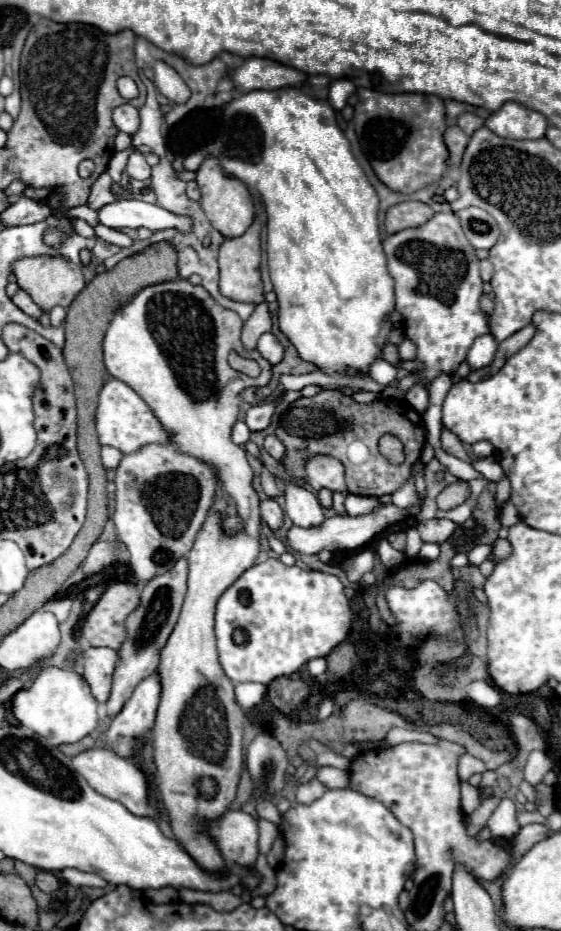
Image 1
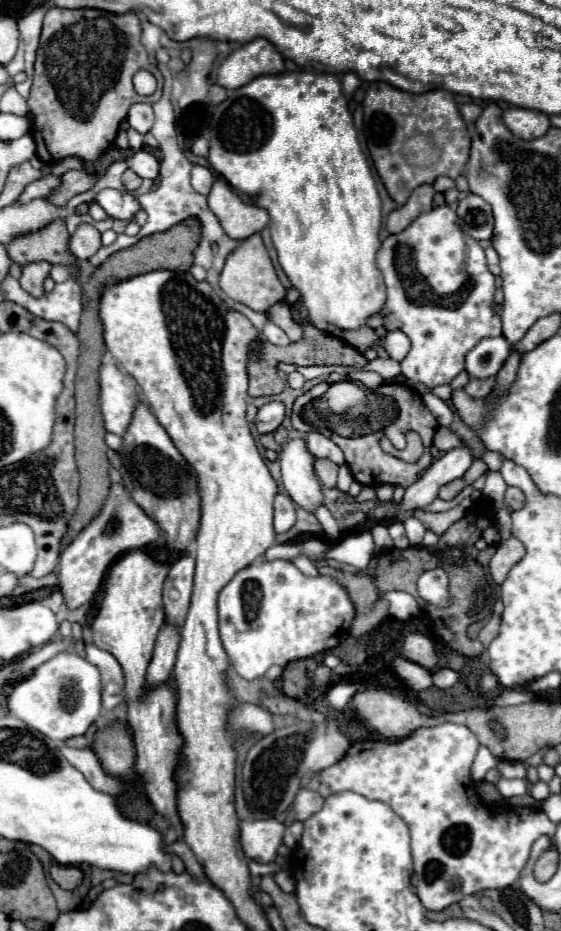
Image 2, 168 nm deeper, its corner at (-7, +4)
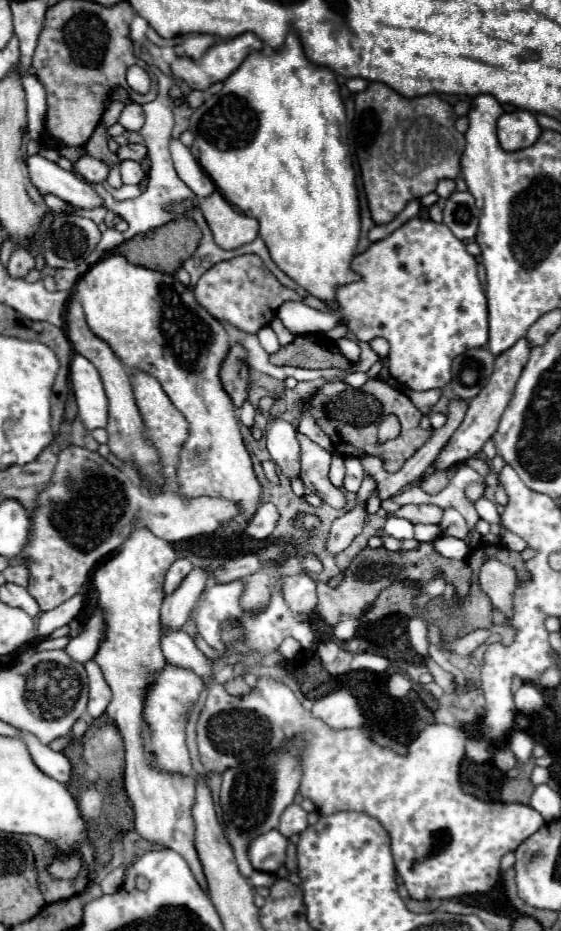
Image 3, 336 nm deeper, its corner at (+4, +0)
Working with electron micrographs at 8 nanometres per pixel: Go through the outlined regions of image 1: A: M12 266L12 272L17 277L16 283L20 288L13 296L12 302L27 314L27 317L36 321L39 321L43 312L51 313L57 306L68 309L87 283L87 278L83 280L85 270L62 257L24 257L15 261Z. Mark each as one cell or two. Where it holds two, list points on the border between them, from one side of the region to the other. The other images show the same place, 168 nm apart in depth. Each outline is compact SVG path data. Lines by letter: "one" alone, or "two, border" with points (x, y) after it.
A: two, border (19, 289), (22, 289), (42, 312)

